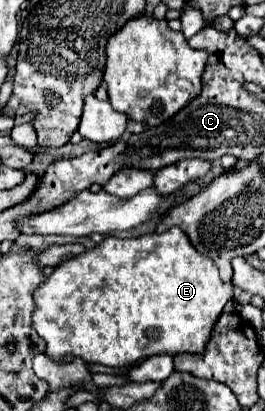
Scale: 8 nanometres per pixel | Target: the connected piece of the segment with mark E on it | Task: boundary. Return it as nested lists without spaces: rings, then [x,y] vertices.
[[[179,227],[129,239],[107,235],[93,249],[59,263],[41,283],[35,291],[33,327],[45,339],[47,355],[55,361],[81,357],[85,363],[123,367],[141,357],[159,353],[177,355],[203,351],[213,323],[231,299],[233,283],[221,281],[215,263],[207,255],[201,255]]]

